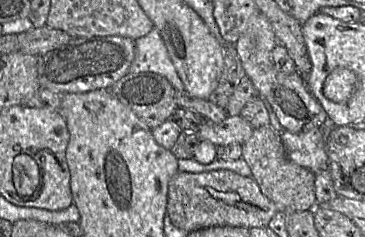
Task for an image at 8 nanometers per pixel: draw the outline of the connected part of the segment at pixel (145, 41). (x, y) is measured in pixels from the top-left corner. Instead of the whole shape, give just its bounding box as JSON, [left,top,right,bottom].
[128,29,185,92]

